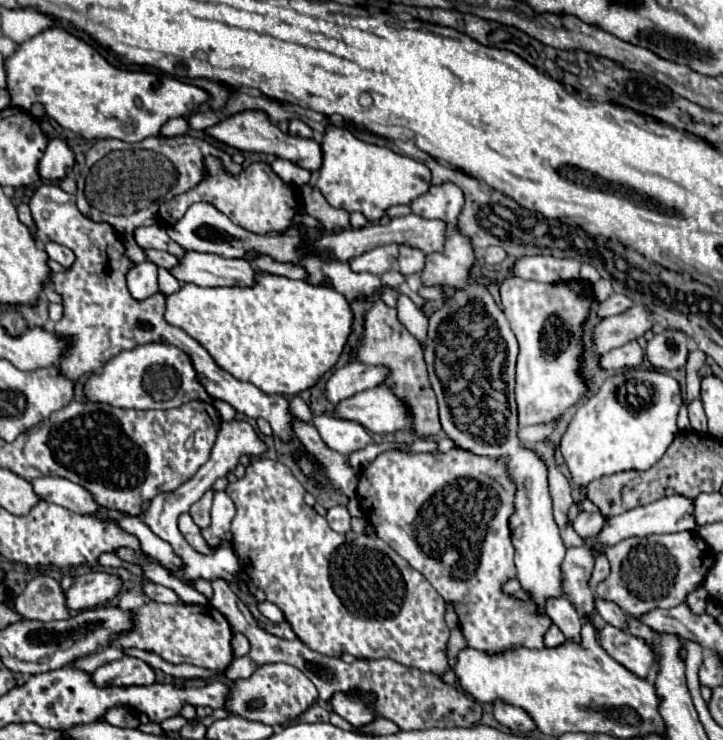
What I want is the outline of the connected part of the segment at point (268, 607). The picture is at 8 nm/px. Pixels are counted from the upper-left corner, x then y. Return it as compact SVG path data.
M256 600L256 606L258 606L258 610L260 610L272 624L280 624L280 622L284 622L284 614L282 614L282 610L280 610L274 602L270 602L270 600L258 602L258 600Z

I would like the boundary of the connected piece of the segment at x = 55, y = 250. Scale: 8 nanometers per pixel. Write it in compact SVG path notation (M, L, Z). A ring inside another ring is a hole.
M48 242L48 244L44 246L44 252L46 252L52 260L60 262L64 268L70 268L72 262L74 262L74 252L72 252L70 248L66 248L66 246L56 244L56 242Z

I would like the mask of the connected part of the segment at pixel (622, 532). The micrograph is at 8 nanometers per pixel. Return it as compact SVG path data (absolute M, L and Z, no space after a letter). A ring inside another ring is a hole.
M674 494L674 496L666 496L658 502L628 510L620 516L608 518L606 526L602 528L602 532L598 534L598 550L602 552L606 546L612 546L624 538L630 536L648 536L648 534L666 534L666 532L684 532L684 530L694 530L696 522L694 522L694 500L686 498L682 494Z

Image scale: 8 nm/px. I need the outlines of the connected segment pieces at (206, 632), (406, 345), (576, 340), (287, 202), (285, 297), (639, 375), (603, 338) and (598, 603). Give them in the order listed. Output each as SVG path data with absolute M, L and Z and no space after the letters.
M148 602L132 614L132 628L122 632L116 642L124 648L140 648L158 654L170 664L194 664L216 674L222 674L234 660L232 652L232 628L228 620L208 606L188 606L188 604L158 604Z
M374 300L374 306L366 314L364 336L362 336L360 346L354 352L354 356L364 364L382 364L382 366L390 368L386 384L390 384L398 396L406 398L406 402L410 402L410 406L414 406L412 428L420 436L436 436L440 432L438 402L436 402L436 394L428 380L428 370L424 364L422 348L420 348L418 340L406 330L406 326L398 320L396 308L388 308L382 300Z
M508 278L500 286L504 314L520 344L516 364L518 424L536 426L560 418L586 392L578 374L582 322L590 312L592 294L586 282L540 284L522 278Z
M206 158L206 176L204 180L190 188L188 192L172 198L166 202L166 208L170 210L174 220L180 220L186 210L194 202L208 202L216 206L222 214L226 214L236 226L242 226L244 230L250 230L254 234L272 234L272 232L284 232L294 224L294 216L298 212L296 194L290 184L280 180L272 168L264 162L250 164L240 172L240 176L232 176L224 170L222 162L218 158Z
M262 272L252 288L200 288L184 284L180 292L166 296L166 320L198 340L216 364L234 378L252 382L266 394L296 396L302 390L312 388L338 362L342 348L352 334L354 312L350 302L334 288L312 286L308 282Z
M626 368L606 378L600 390L576 410L560 440L560 452L572 474L572 480L578 486L588 486L588 482L608 474L616 474L624 470L648 470L650 466L654 466L664 456L664 452L678 434L676 416L680 406L682 406L680 382L666 372Z
M634 304L626 312L604 318L594 326L594 334L592 334L594 354L602 356L612 348L624 346L626 342L640 338L650 328L652 322L648 320L648 310L644 306Z
M596 598L596 600L594 600L594 606L596 606L596 614L598 614L604 622L626 630L626 614L624 614L614 602L604 600L604 598Z

